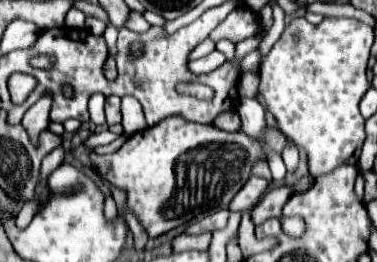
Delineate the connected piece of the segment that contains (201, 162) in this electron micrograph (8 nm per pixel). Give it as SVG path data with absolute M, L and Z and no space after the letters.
M168 117L152 129L134 133L120 151L112 155L92 153L90 159L102 177L128 193L128 205L138 215L146 233L160 237L176 227L188 225L200 215L228 209L238 189L248 181L256 159L268 149L282 153L284 143L286 137L274 129L268 129L266 147L262 147L242 131L228 133L214 125Z

